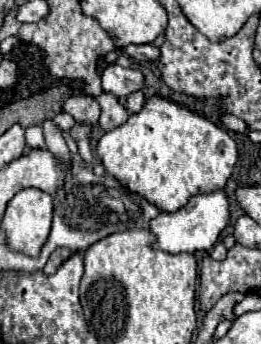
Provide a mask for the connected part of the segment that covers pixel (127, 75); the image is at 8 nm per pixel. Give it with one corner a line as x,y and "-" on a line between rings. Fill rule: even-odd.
109,64
101,74
101,88
107,94
113,94
119,104
127,102
127,96
143,88
143,74
135,68
121,68

